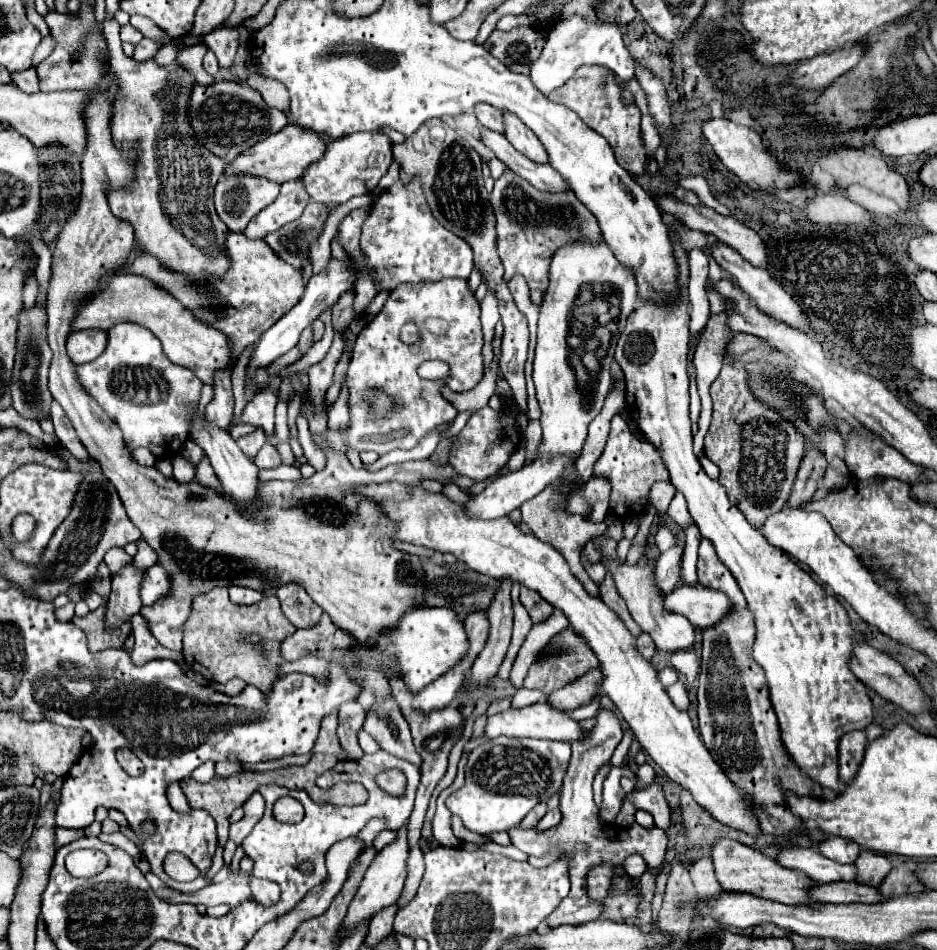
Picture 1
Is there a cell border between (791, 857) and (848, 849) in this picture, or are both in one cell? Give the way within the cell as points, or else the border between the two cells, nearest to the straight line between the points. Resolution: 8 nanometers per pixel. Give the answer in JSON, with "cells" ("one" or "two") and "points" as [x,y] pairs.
{"cells":"two","points":[[816,848],[822,856],[826,856],[826,858],[830,858],[834,862],[854,865]]}

